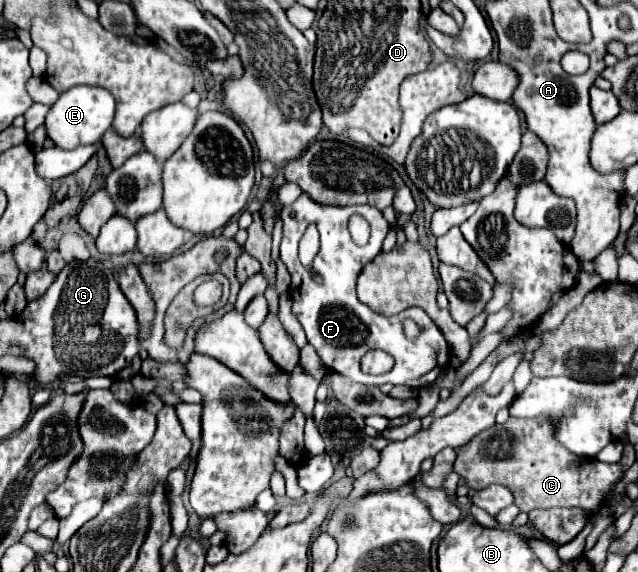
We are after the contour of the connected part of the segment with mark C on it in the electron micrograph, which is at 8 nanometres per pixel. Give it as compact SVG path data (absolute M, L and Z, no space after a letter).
M510 417L508 423L504 425L494 425L490 431L478 433L466 447L460 447L460 461L454 463L454 471L466 481L466 485L474 491L484 489L490 483L502 483L514 493L514 503L522 511L534 511L534 509L552 509L552 507L594 507L598 499L610 487L622 477L620 463L602 463L598 459L588 459L588 457L578 457L564 447L558 447L554 443L554 429L546 419L514 419Z

